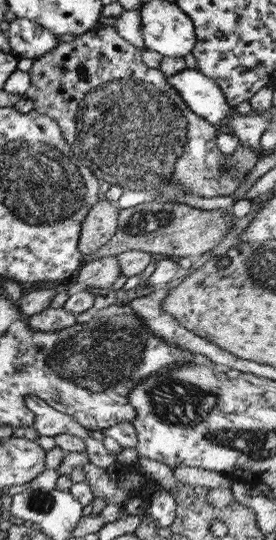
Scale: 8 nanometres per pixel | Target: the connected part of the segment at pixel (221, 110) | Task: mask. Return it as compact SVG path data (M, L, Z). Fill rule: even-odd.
M185 69L166 81L177 91L187 108L207 122L218 126L224 116L233 111L224 99L216 84L195 69Z

